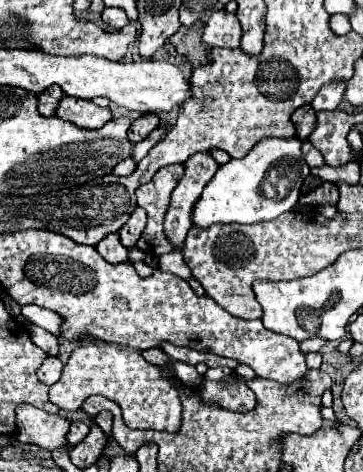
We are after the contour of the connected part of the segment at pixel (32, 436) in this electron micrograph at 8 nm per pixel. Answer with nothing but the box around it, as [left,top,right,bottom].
[17,405,69,451]

